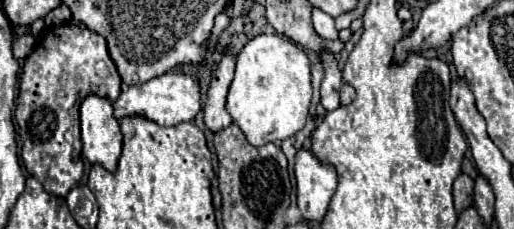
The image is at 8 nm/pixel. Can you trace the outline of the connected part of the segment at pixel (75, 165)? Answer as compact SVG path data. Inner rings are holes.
M66 23L46 31L34 51L26 57L16 99L18 137L26 171L36 177L46 191L66 197L68 191L82 179L80 103L86 95L100 95L116 101L120 87L122 79L108 55L104 37L80 25ZM98 61L106 63L106 77L96 75L94 65Z

